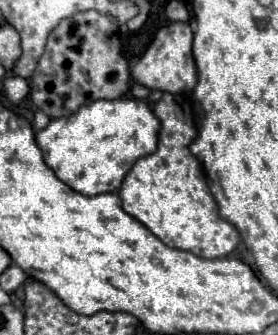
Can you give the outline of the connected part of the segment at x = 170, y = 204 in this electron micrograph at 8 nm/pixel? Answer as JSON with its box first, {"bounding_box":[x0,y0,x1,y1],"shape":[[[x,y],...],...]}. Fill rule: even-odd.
{"bounding_box":[119,94,239,258],"shape":[[[163,94],[163,98],[153,106],[153,112],[161,120],[159,144],[153,154],[139,158],[125,176],[119,188],[123,210],[145,224],[171,248],[187,250],[201,258],[221,258],[231,254],[239,244],[239,232],[231,222],[219,216],[205,172],[199,160],[189,152],[189,144],[197,136],[197,128],[187,100],[183,96]]]}

